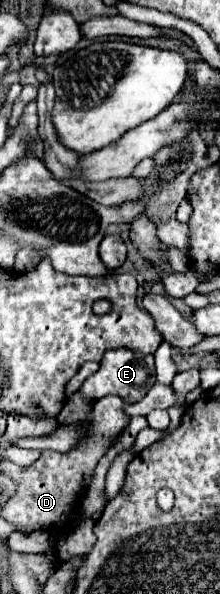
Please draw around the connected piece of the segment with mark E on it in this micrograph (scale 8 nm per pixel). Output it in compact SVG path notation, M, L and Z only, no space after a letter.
M111 349L105 353L101 367L95 375L91 375L83 387L81 393L85 397L91 399L101 399L107 395L117 395L117 397L125 397L125 401L129 403L137 403L141 401L147 391L155 385L155 363L153 363L153 355L141 355L141 353L133 353L129 349Z

